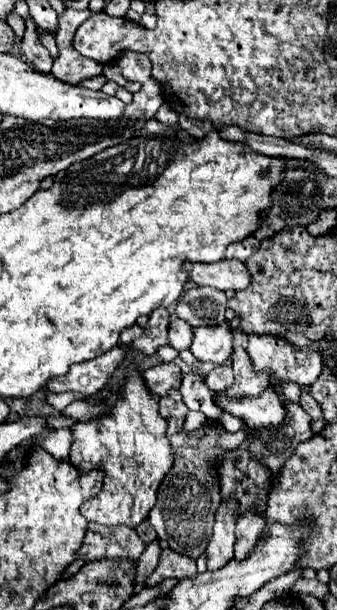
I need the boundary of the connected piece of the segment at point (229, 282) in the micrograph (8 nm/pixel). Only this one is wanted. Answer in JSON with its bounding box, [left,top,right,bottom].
[185,260,251,290]

